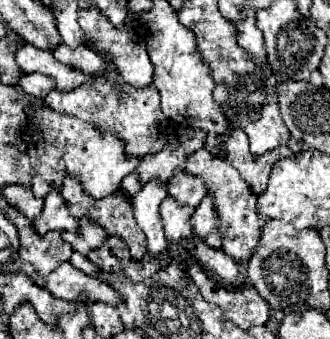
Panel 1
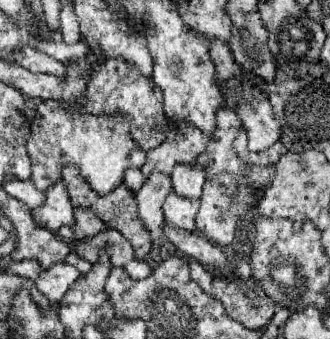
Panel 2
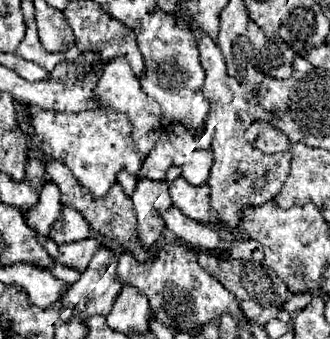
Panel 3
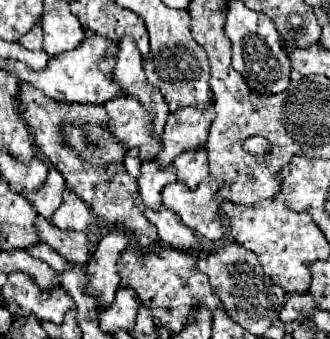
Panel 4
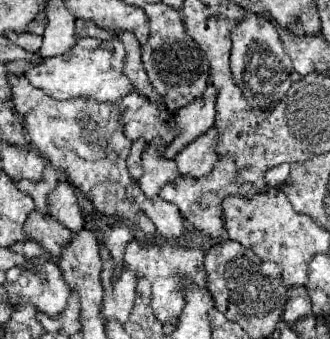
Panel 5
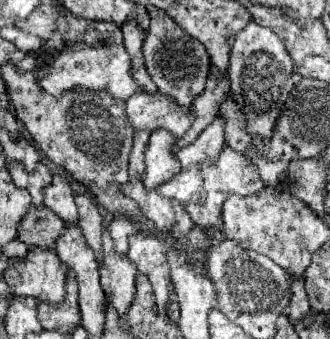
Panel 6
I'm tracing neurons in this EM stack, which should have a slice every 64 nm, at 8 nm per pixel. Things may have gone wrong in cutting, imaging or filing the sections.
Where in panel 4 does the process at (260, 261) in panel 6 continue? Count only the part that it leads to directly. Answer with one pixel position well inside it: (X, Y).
(248, 296)

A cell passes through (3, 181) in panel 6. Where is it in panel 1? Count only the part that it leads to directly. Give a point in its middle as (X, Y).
(0, 241)

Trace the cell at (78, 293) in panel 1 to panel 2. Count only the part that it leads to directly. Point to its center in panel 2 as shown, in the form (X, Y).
(54, 283)

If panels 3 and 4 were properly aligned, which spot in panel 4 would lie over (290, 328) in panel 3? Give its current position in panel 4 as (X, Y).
(283, 337)

